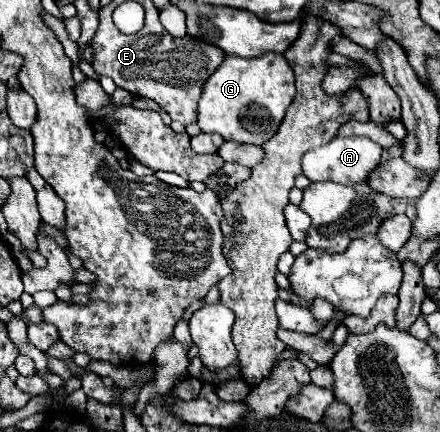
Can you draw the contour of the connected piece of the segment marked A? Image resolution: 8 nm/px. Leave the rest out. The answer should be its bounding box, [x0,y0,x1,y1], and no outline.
[303,137,383,185]

